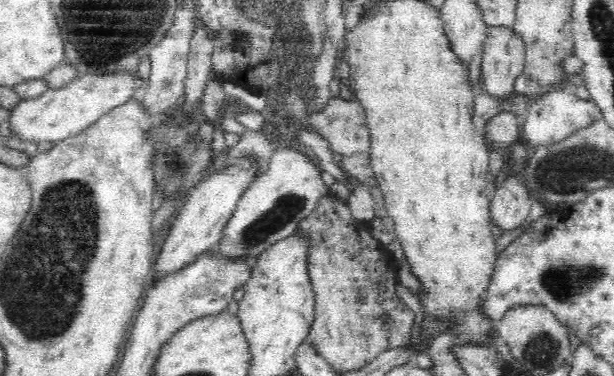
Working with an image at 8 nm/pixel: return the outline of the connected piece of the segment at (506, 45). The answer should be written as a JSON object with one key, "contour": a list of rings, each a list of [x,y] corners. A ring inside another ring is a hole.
{"contour":[[[489,28],[482,48],[481,78],[484,92],[500,102],[513,102],[517,76],[524,69],[524,42],[512,28]]]}

